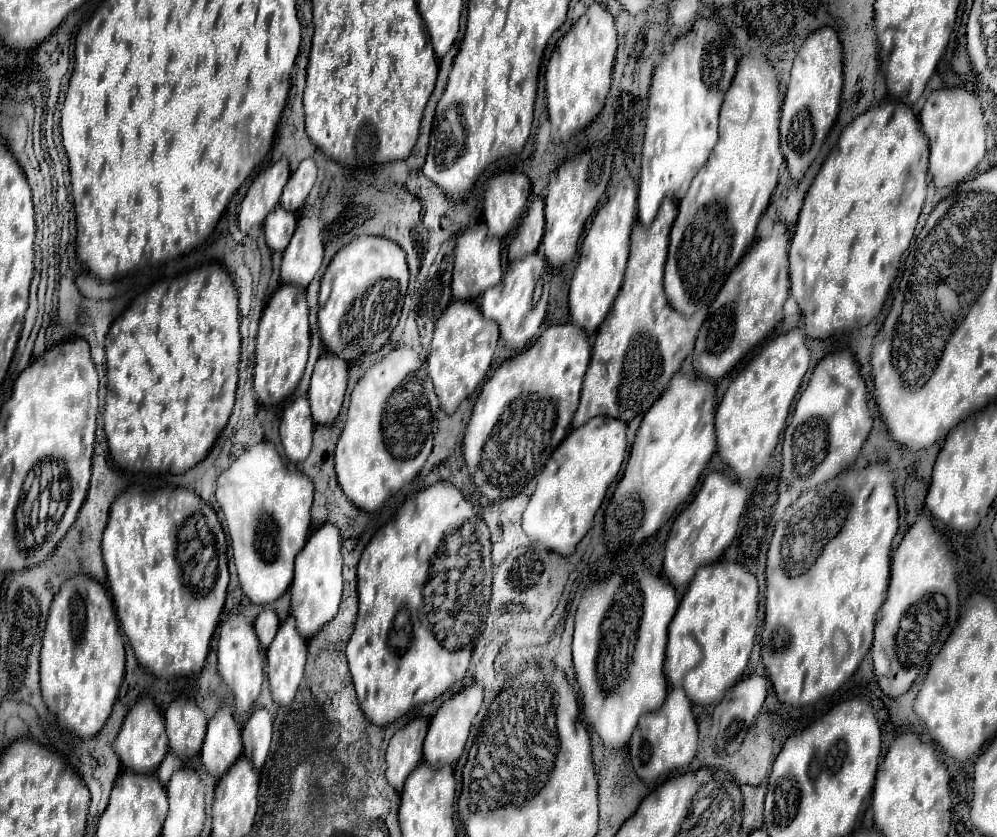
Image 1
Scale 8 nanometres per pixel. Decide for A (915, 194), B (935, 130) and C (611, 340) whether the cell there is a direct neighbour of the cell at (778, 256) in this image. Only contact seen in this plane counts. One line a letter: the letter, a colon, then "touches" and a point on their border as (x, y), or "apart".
A: touches (788, 269)
B: apart
C: touches (693, 348)

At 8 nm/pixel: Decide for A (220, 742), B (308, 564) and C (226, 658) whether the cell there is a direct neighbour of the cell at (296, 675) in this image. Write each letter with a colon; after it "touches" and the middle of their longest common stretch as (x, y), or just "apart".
A: apart
B: touches (296, 627)
C: touches (264, 661)

